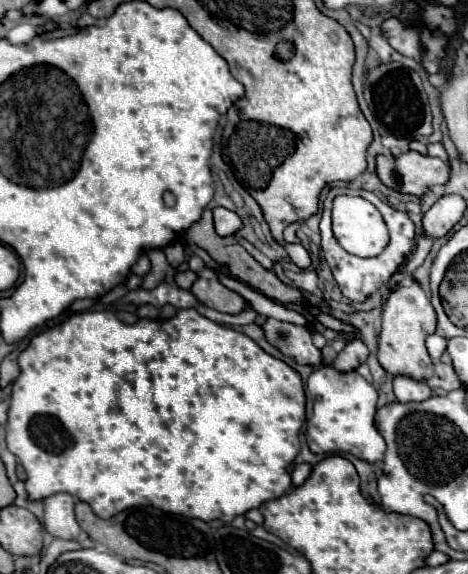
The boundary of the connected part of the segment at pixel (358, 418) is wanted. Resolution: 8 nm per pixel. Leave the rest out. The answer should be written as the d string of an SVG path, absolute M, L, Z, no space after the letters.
M322 367L308 377L306 385L314 401L314 413L306 423L308 445L314 453L352 453L370 463L384 459L386 443L374 425L378 393L362 375Z

